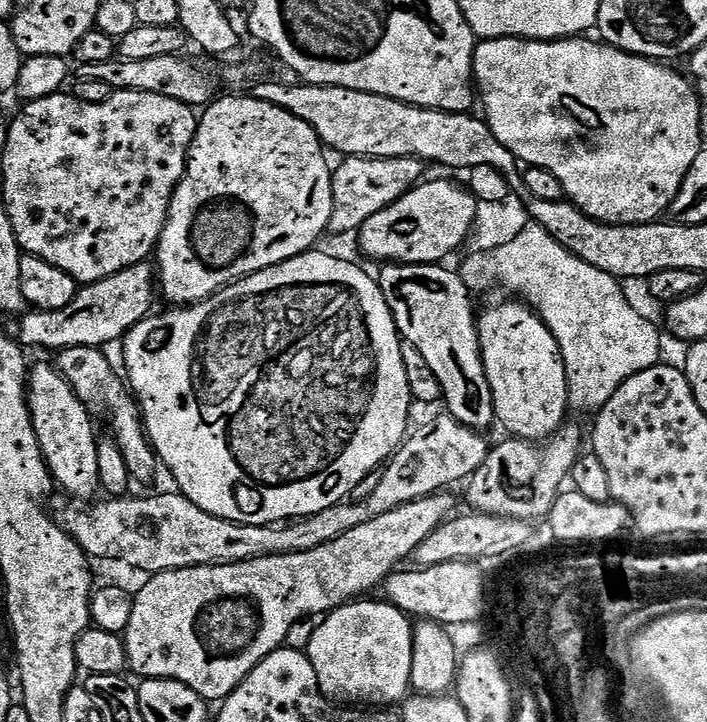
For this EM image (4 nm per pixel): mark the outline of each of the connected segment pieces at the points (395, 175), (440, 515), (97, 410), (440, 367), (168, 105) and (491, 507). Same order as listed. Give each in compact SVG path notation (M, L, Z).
M350 156L339 161L332 173L332 193L334 194L334 210L332 211L331 231L355 233L366 222L366 218L374 218L378 210L386 210L398 198L416 187L425 179L425 161L417 160L414 156L395 156L394 158L374 158L373 156Z
M448 494L427 496L421 500L415 500L409 504L398 506L398 510L390 510L390 514L378 514L378 518L374 518L370 522L362 522L362 526L354 526L354 530L342 534L342 538L334 538L334 542L326 542L314 550L278 554L277 556L263 556L262 558L243 560L233 564L199 564L189 568L175 568L174 570L166 570L165 572L149 575L145 579L148 581L140 589L135 589L134 614L130 614L130 626L122 633L124 653L128 655L128 668L131 671L136 671L137 677L140 678L147 678L149 680L177 680L182 682L186 686L190 686L190 690L197 692L206 702L213 702L212 700L222 702L252 673L254 666L258 666L270 653L285 647L287 634L290 633L290 628L295 623L299 620L323 617L325 614L335 611L336 608L351 604L357 598L367 597L369 595L367 592L372 592L375 588L377 591L383 585L384 579L403 565L400 563L407 556L408 559L415 557L418 546L422 546L422 542L426 542L426 538L430 538L430 534L434 534L434 530L440 527L445 520L449 519L453 512L452 500L448 497Z
M92 347L66 348L59 353L60 358L56 361L56 364L61 374L66 378L66 382L70 382L74 394L78 394L78 398L86 405L93 417L105 416L106 419L112 420L113 426L116 427L114 439L120 444L122 458L126 458L129 474L132 475L133 481L139 482L141 480L142 483L148 484L155 478L156 468L158 469L156 449L153 448L152 441L149 439L149 433L146 431L145 421L142 419L142 411L136 397L132 395L129 385L122 379L121 373L119 371L116 373L112 369L105 354L106 352L103 349Z
M385 263L378 283L392 310L401 337L426 358L434 378L442 386L443 403L458 422L477 430L497 423L494 398L480 353L477 313L472 313L472 296L459 271L440 264Z
M113 91L112 97L101 104L91 104L76 99L75 95L57 94L42 97L23 105L17 116L11 117L8 126L6 154L2 157L4 164L4 188L2 194L6 198L8 217L14 226L14 234L21 249L27 255L37 256L60 270L66 270L77 285L93 284L102 278L110 278L110 274L118 274L118 270L126 270L138 262L149 259L155 253L160 235L168 221L168 211L172 205L172 195L184 177L188 165L188 151L196 133L198 116L189 105L178 102L174 98L162 98L162 94L146 94L145 92Z
M565 426L554 436L549 436L546 446L537 446L535 443L519 438L504 438L500 445L489 451L486 462L467 481L468 500L475 511L484 512L488 516L498 518L514 518L529 522L543 521L560 496L562 489L569 483L572 467L582 455L580 448L580 432L571 426Z

